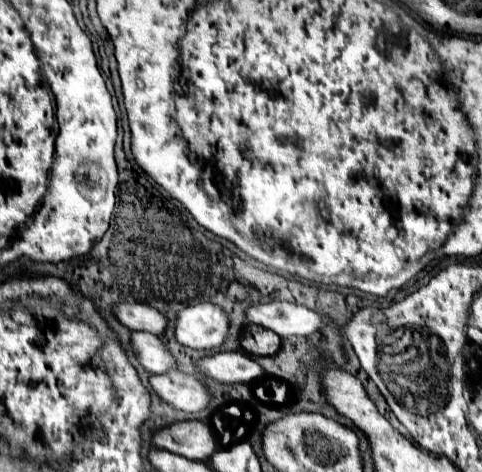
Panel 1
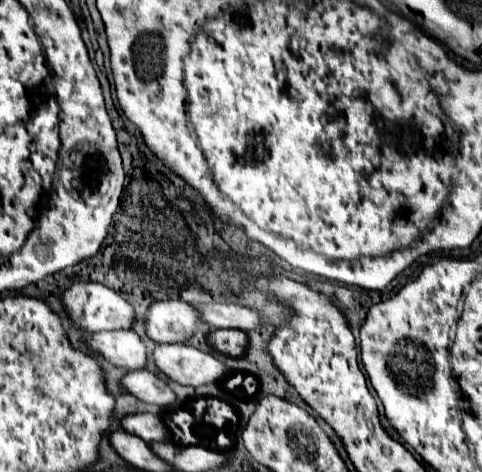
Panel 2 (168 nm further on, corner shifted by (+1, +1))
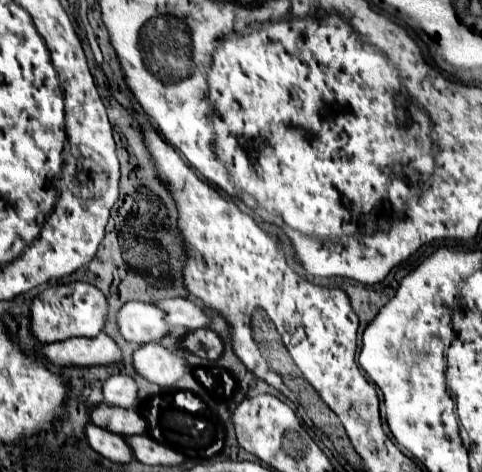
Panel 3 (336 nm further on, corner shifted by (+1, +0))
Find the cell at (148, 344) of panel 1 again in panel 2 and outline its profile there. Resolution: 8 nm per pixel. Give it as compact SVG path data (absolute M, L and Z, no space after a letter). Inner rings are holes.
M110 330L96 332L88 346L110 360L114 366L122 366L126 370L146 368L146 344L134 330Z

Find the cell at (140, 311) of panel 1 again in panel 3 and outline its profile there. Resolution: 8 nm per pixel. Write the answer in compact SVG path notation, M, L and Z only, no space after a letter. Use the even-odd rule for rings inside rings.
M72 281L44 291L42 297L44 301L32 299L32 305L30 305L30 333L40 343L54 343L70 337L94 337L102 331L108 303L106 303L106 297L94 285Z

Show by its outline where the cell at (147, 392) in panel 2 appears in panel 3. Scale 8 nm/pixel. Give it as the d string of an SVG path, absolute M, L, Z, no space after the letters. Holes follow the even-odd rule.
M110 375L102 383L102 395L104 395L106 403L128 409L136 403L138 387L136 387L134 379L126 377L126 375Z

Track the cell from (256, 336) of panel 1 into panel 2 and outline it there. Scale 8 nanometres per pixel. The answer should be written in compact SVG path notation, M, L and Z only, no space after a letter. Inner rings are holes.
M214 330L208 334L208 342L218 352L232 356L232 358L240 358L246 354L250 338L242 330Z

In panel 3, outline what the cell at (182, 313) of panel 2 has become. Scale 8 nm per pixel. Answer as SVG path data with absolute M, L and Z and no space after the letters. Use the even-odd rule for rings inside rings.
M124 303L118 311L118 329L126 341L144 345L168 335L170 327L164 321L162 311L152 303Z

